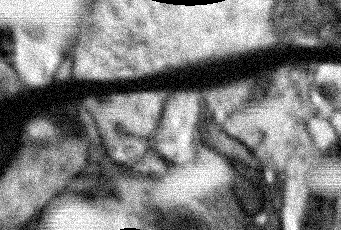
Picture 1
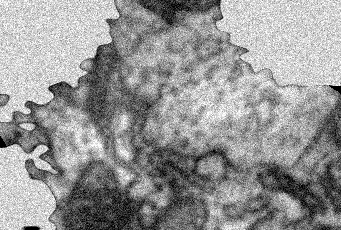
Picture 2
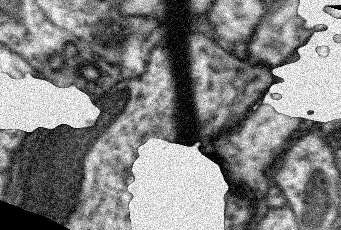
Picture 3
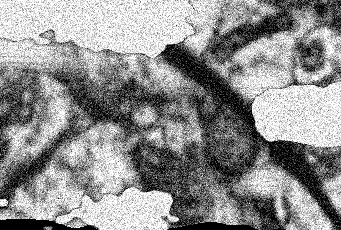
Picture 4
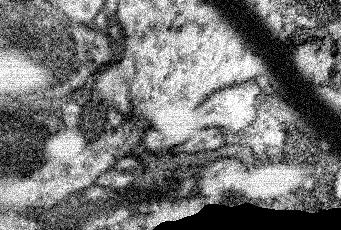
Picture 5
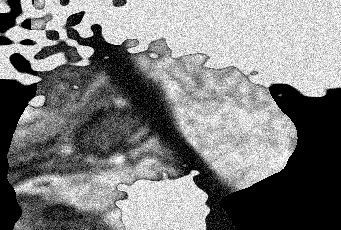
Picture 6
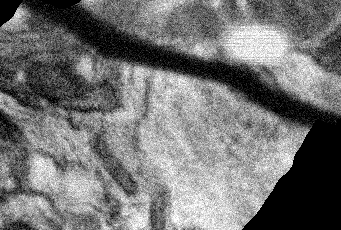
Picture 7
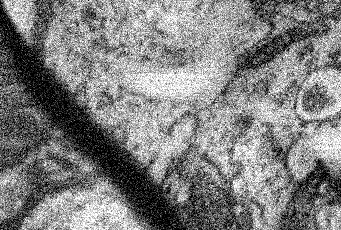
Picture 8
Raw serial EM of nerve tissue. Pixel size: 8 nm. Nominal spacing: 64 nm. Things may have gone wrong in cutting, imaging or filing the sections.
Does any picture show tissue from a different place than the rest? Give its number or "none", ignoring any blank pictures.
3

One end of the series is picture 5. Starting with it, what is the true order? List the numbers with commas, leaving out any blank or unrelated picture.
5, 1, 7, 8, 6, 4, 2

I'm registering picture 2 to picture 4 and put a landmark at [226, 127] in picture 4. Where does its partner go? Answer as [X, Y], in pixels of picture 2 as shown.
[185, 223]

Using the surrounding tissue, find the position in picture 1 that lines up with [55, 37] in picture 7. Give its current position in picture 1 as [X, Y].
[219, 212]

